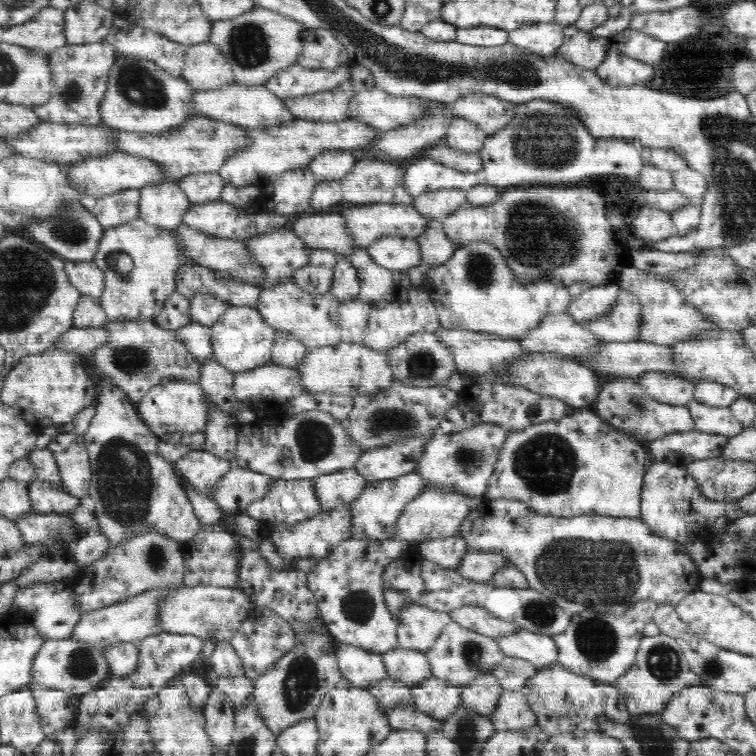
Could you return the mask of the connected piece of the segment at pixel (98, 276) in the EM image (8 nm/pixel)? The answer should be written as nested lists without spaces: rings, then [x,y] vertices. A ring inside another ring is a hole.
[[[65,261],[65,271],[69,281],[82,295],[99,297],[105,286],[104,273],[94,261]]]

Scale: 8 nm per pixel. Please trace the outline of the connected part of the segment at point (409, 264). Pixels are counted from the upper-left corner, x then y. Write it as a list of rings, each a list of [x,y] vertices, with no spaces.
[[[378,238],[366,248],[376,264],[400,274],[422,262],[418,243],[413,238]]]

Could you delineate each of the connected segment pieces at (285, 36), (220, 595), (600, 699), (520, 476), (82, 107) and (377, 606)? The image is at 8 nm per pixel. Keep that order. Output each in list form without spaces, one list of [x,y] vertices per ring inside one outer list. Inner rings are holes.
[[[255,6],[252,10],[231,19],[212,21],[208,42],[214,44],[233,69],[235,83],[240,85],[267,85],[280,69],[297,63],[304,48],[308,27],[277,12]]]
[[[214,585],[176,588],[162,603],[156,623],[164,633],[190,634],[200,639],[216,638],[217,642],[229,642],[236,630],[256,607],[244,591],[237,588]]]
[[[558,664],[542,667],[532,676],[524,688],[523,695],[537,718],[537,725],[550,737],[556,734],[598,732],[596,718],[605,716],[616,724],[626,724],[633,718],[626,709],[624,697],[612,683],[600,683],[592,678],[575,674]]]
[[[571,410],[562,418],[511,431],[484,497],[518,500],[536,514],[558,518],[586,513],[640,518],[644,474],[654,461],[641,441],[612,427],[596,413]]]
[[[106,40],[84,45],[68,43],[62,49],[46,54],[51,67],[54,91],[46,104],[32,106],[41,122],[53,124],[96,125],[101,123],[100,102],[104,100],[110,69],[117,60],[116,50]]]
[[[349,539],[336,546],[326,559],[307,573],[307,583],[313,596],[318,600],[320,619],[327,632],[340,643],[357,646],[375,653],[385,653],[398,649],[397,620],[388,611],[386,598],[383,596],[382,574],[386,568],[406,549],[412,546],[406,540],[366,541]]]

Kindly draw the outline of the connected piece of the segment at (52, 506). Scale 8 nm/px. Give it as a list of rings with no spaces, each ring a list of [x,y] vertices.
[[[36,479],[29,484],[29,497],[34,513],[66,513],[80,506],[82,497],[63,489],[63,485]]]

